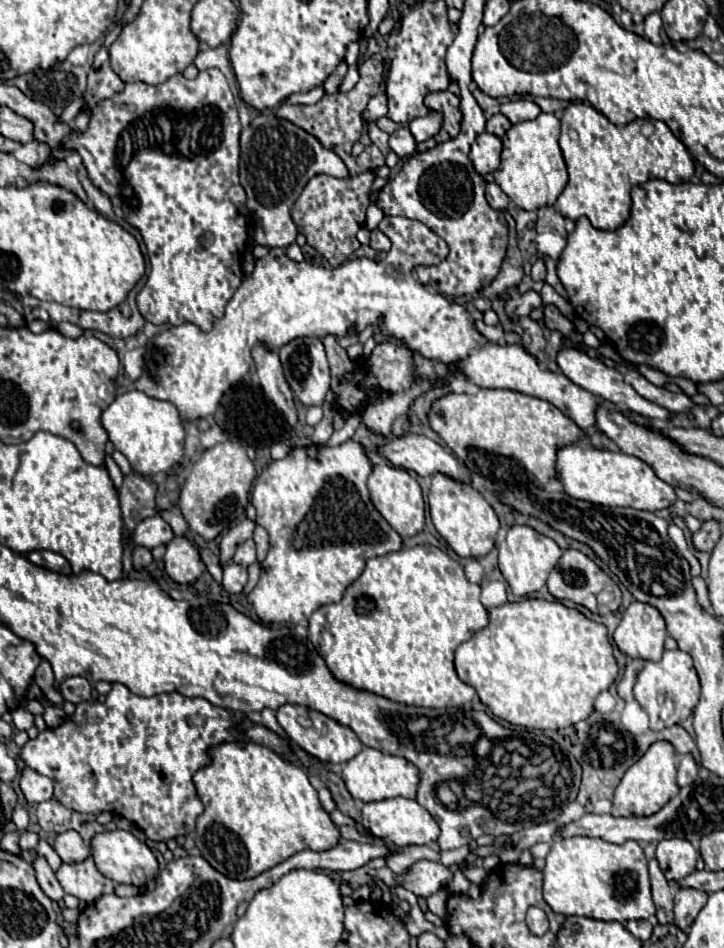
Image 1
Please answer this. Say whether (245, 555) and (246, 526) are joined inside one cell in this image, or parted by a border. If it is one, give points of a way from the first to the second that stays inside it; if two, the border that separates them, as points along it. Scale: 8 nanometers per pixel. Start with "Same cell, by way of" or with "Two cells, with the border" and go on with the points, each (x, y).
Two cells, with the border (232, 560), (235, 551), (239, 548), (239, 545), (242, 545), (247, 539), (252, 538)

